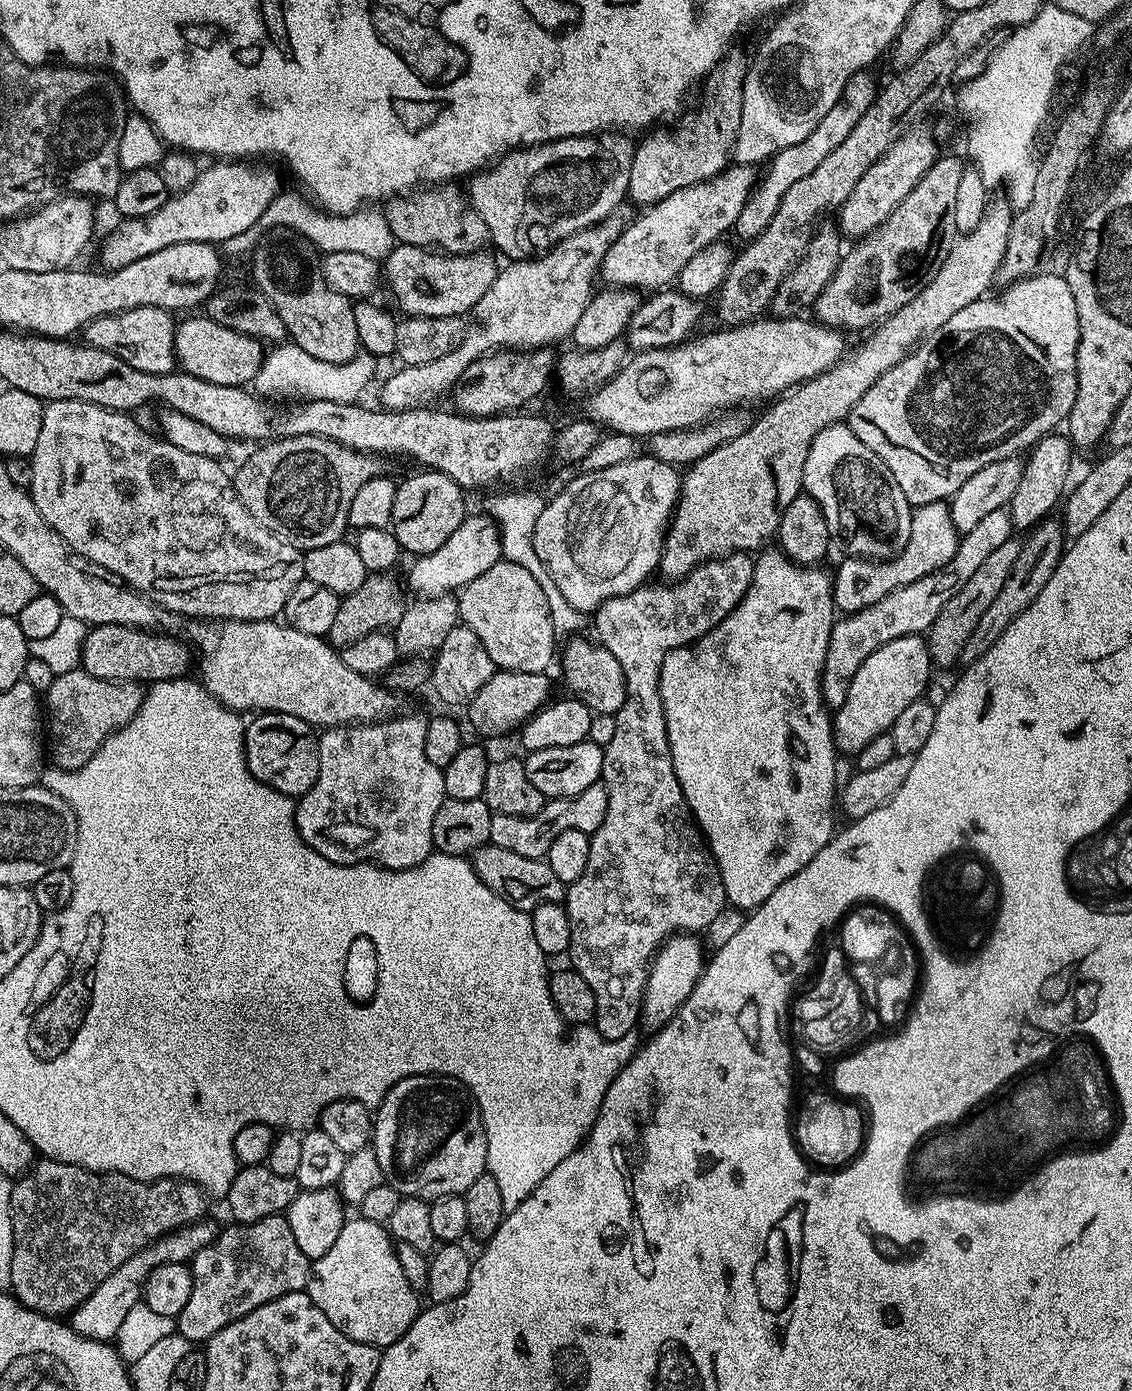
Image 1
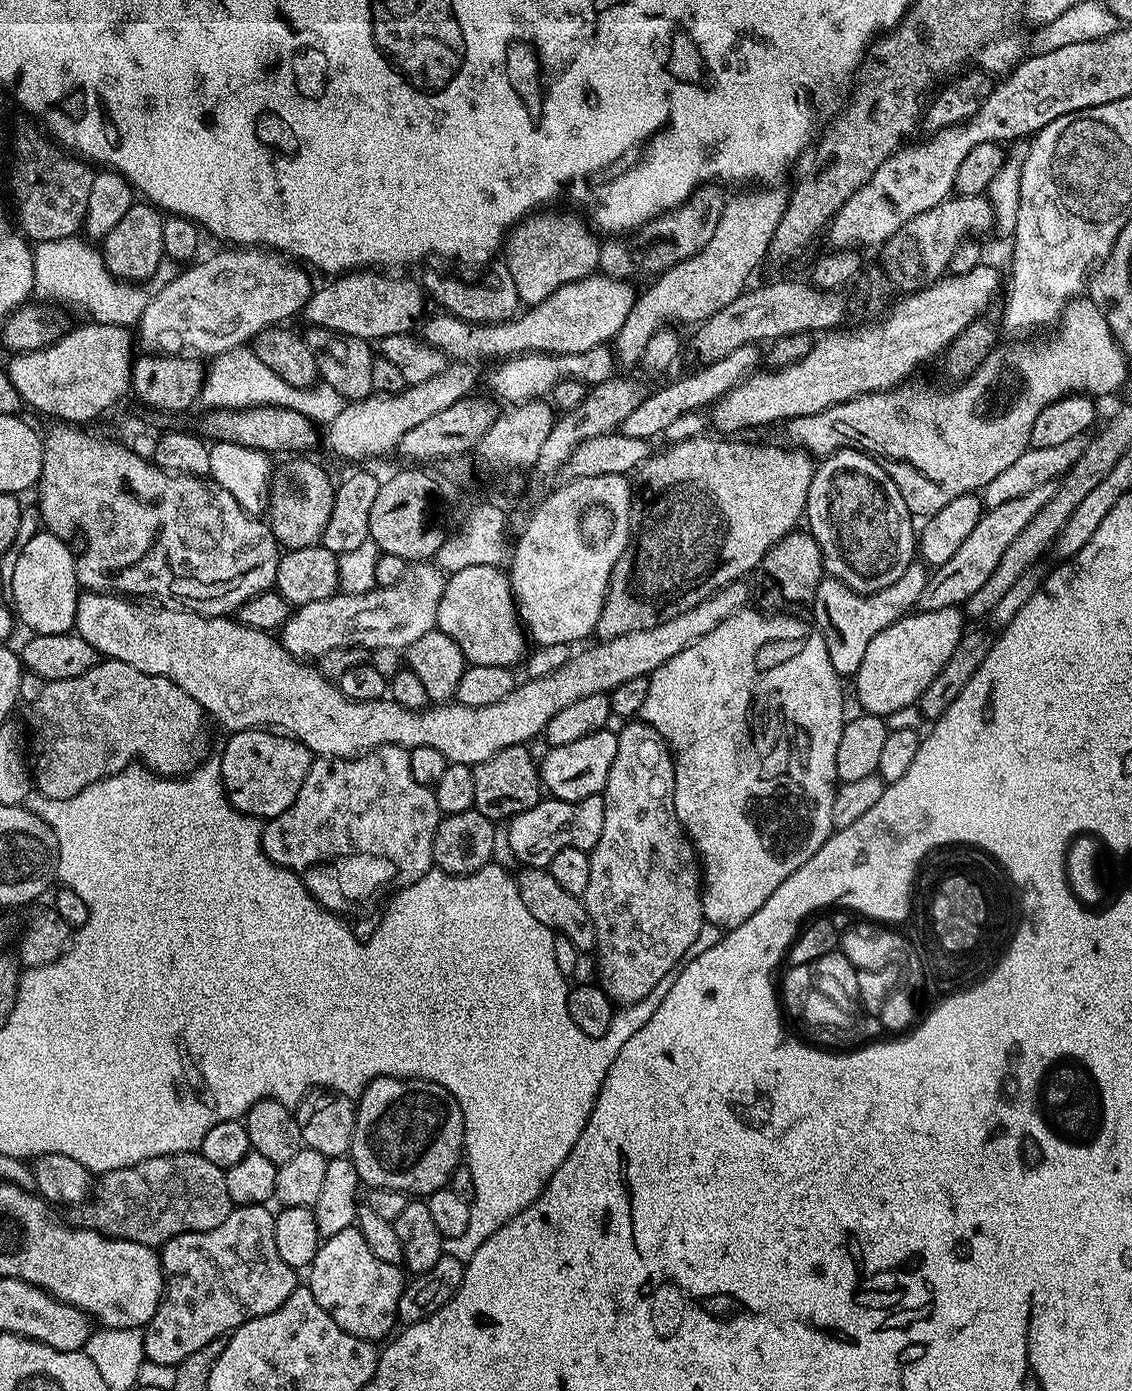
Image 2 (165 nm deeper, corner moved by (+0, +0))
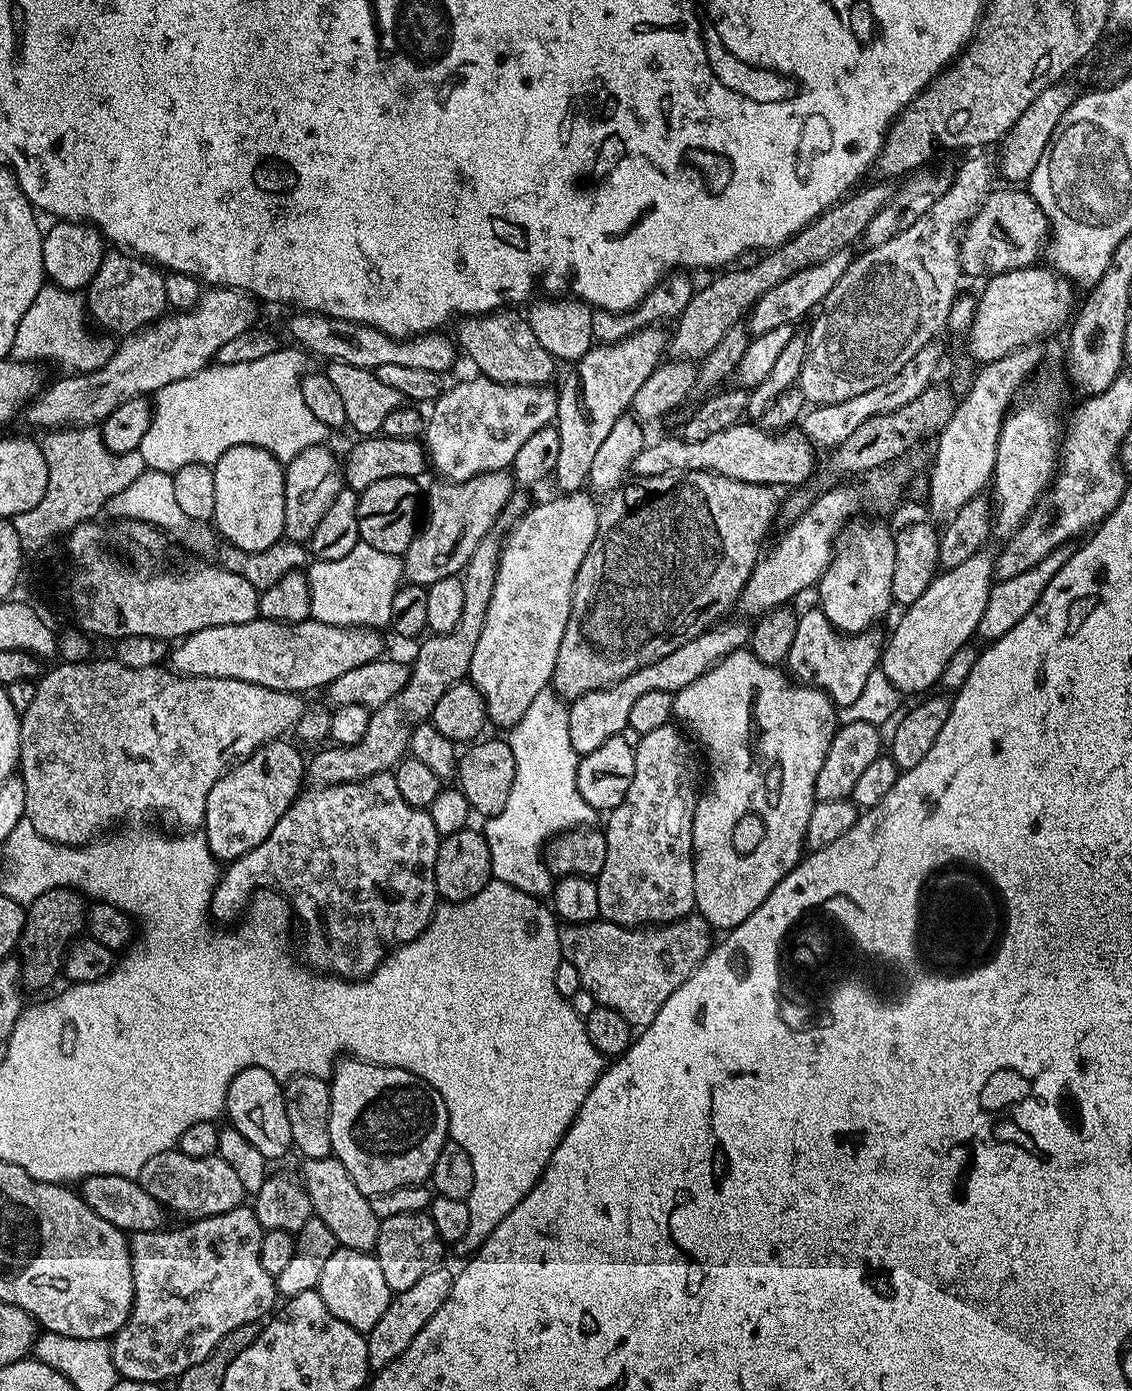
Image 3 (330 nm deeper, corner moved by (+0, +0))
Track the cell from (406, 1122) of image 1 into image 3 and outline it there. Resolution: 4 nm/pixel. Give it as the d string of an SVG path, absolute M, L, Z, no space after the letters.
M344 1058L337 1063L330 1077L330 1146L332 1147L332 1155L336 1157L338 1162L342 1162L342 1166L346 1166L350 1178L354 1178L354 1186L358 1186L358 1190L362 1190L364 1196L369 1197L389 1192L403 1184L424 1184L432 1175L434 1162L438 1162L438 1154L442 1154L442 1146L449 1143L449 1140L450 1121L446 1102L442 1098L442 1094L438 1094L438 1090L431 1088L425 1080L406 1070L387 1068L381 1064L367 1064L364 1060L355 1058Z

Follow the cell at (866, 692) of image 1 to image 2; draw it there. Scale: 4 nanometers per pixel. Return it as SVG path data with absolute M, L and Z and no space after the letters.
M959 607L943 608L933 612L913 611L898 622L886 626L866 646L862 666L854 677L856 700L870 716L892 718L895 712L908 708L919 701L920 695L938 678L942 666L954 654L954 646L966 631L966 617Z

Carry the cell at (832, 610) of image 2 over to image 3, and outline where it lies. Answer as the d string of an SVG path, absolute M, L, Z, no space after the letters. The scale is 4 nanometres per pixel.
M812 606L809 612L801 611L799 617L794 646L790 646L786 661L787 671L799 683L823 690L837 709L857 701L865 689L866 678L878 669L880 658L884 655L885 633L880 633L881 629L876 626L866 632L842 633L816 606Z

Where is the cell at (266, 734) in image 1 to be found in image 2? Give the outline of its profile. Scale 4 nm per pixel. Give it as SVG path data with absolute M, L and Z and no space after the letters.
M247 728L241 732L231 733L224 744L224 753L218 756L220 761L220 777L224 783L224 793L229 802L242 814L257 818L271 818L282 814L298 798L298 790L302 790L302 782L306 782L306 774L312 765L314 754L302 742L293 740L287 734L267 728Z

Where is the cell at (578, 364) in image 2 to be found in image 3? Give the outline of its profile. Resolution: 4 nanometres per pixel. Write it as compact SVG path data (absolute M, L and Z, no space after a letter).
M476 374L473 375L473 380L464 380L461 384L456 384L453 388L445 387L441 391L440 396L431 405L432 413L427 413L426 423L422 435L422 443L427 449L427 459L430 461L431 467L436 467L441 472L445 481L453 480L469 480L483 472L499 472L512 466L515 462L515 454L525 445L526 438L530 438L532 434L542 430L543 427L551 425L556 418L556 401L558 399L557 389L552 389L552 386L541 386L538 384L503 384L502 382L494 382L490 378Z

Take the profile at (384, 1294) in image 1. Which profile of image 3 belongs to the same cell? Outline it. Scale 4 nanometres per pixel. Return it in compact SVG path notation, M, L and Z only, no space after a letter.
M339 1246L334 1250L334 1254L330 1254L326 1266L322 1266L318 1291L322 1302L326 1302L334 1318L342 1318L346 1326L365 1334L378 1326L378 1318L386 1314L386 1306L390 1306L394 1295L390 1286L386 1286L382 1266L378 1266L372 1252L359 1252Z

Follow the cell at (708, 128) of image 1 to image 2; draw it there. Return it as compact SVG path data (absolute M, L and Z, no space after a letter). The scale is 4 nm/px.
M701 186L693 192L691 198L678 208L670 208L661 216L637 228L627 238L612 238L600 245L599 271L616 280L631 281L632 276L655 277L657 274L672 268L678 262L689 260L714 235L714 226L726 203L726 196L716 186Z

